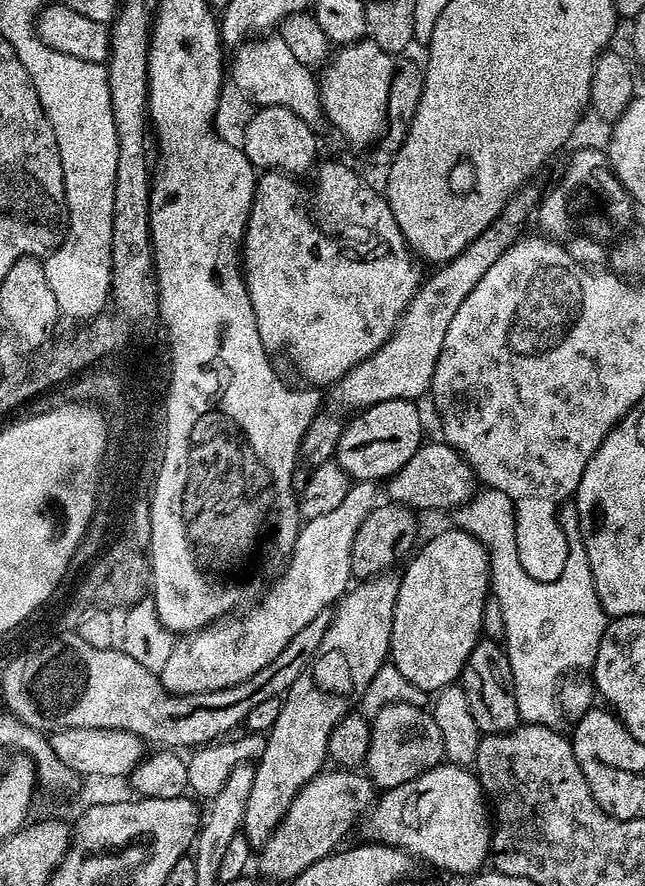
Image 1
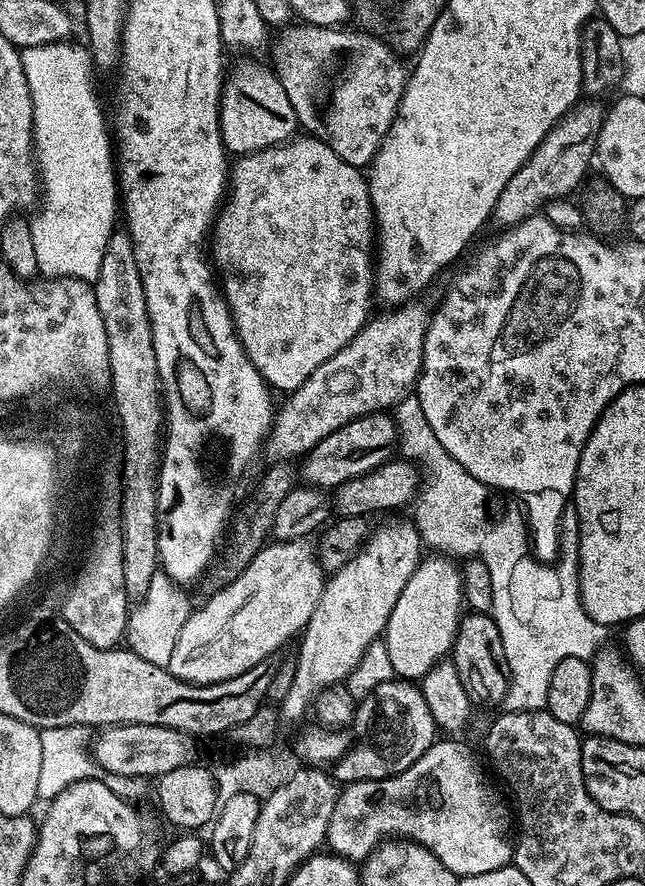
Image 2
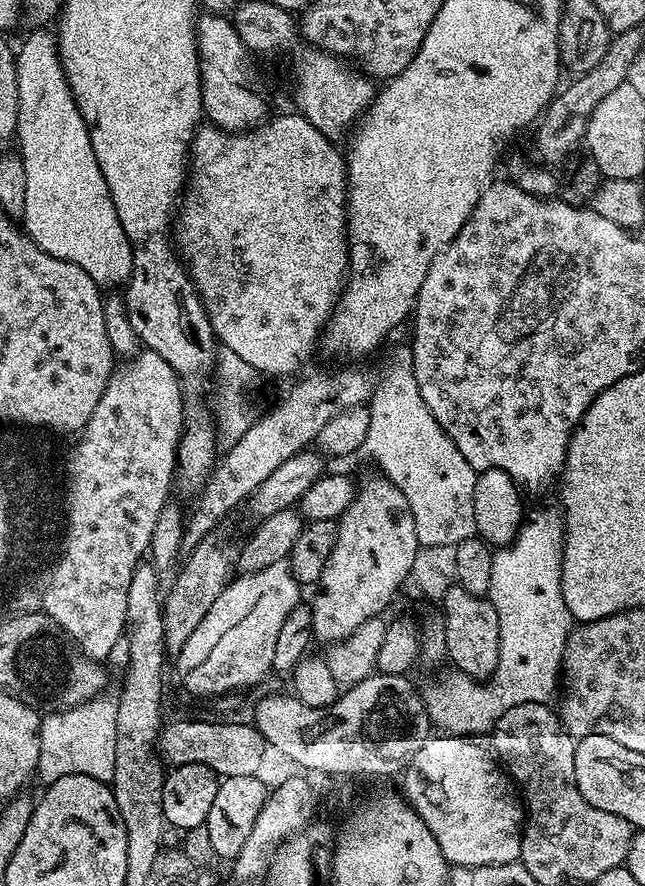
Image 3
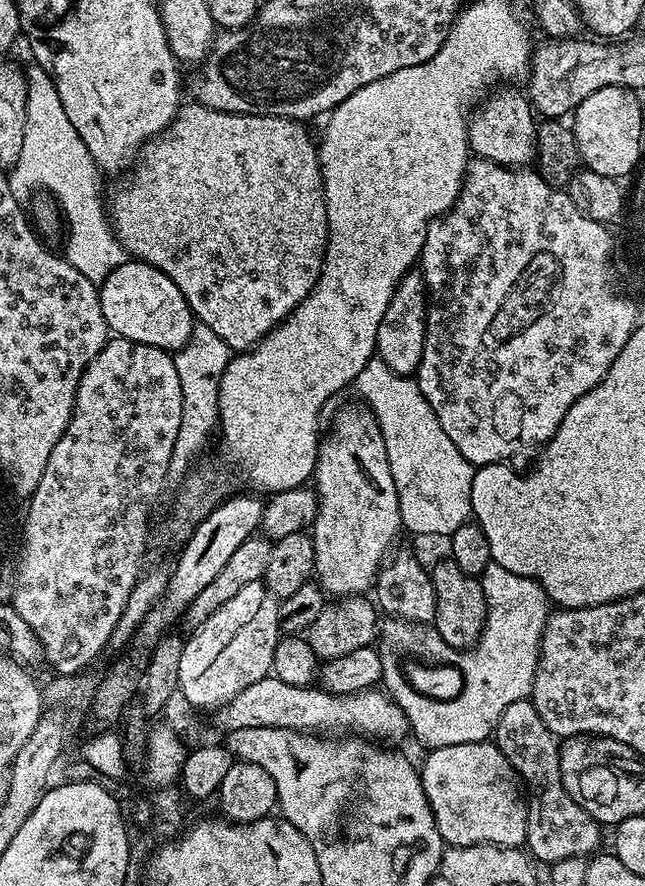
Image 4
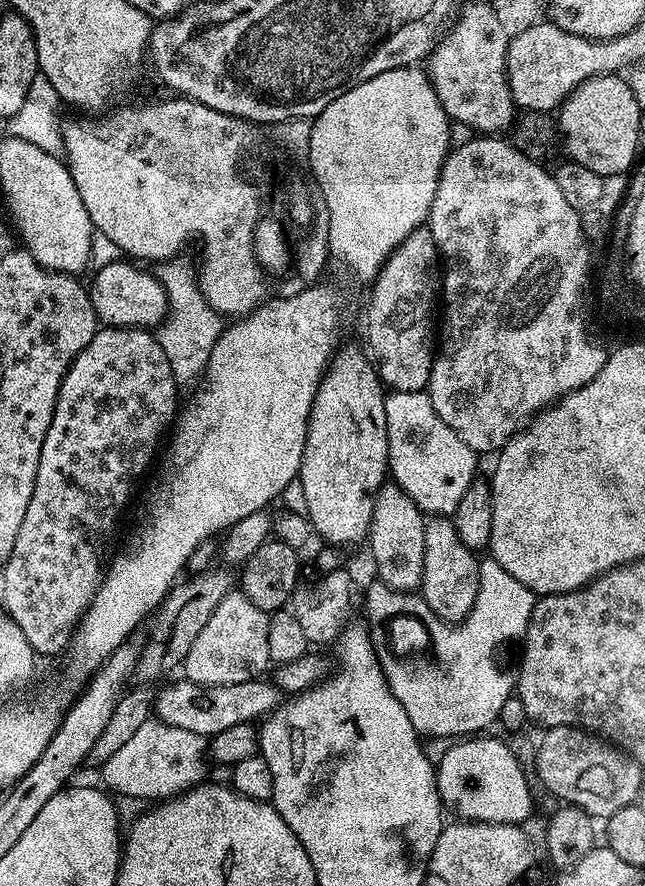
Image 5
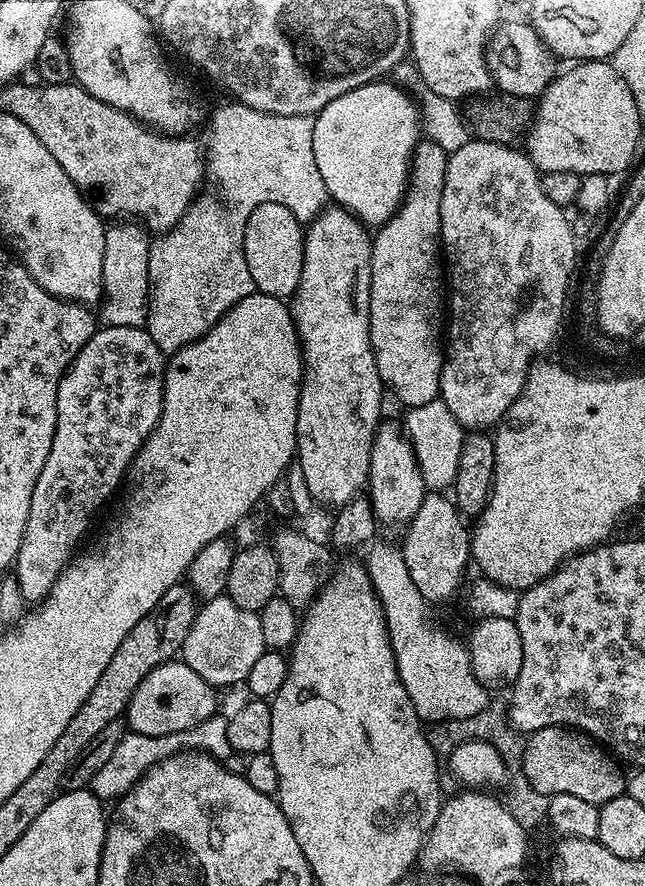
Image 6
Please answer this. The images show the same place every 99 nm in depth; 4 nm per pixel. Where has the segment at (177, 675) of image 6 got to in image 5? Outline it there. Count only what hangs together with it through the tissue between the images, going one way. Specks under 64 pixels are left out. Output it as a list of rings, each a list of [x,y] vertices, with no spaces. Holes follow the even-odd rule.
[[[187,678],[179,679],[173,684],[165,683],[163,685],[165,688],[161,687],[157,691],[154,705],[155,719],[170,726],[178,726],[178,730],[194,730],[194,734],[205,738],[217,736],[222,730],[230,730],[230,726],[259,721],[267,717],[282,700],[280,689],[264,678],[226,685],[196,684]]]

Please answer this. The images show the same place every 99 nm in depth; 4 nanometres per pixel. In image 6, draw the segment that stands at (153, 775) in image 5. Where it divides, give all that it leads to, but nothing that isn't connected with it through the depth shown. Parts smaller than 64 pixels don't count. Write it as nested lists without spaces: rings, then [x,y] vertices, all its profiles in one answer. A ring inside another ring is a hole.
[[[217,714],[211,716],[206,722],[202,722],[197,728],[191,728],[178,734],[169,736],[147,736],[137,732],[125,731],[118,746],[115,747],[114,754],[103,764],[102,770],[98,771],[90,785],[90,791],[102,802],[115,801],[117,798],[128,793],[133,787],[152,768],[154,764],[160,763],[166,757],[185,750],[195,750],[206,752],[213,756],[215,760],[223,762],[230,757],[233,752],[230,746],[230,737],[226,730],[228,726],[228,716]]]

